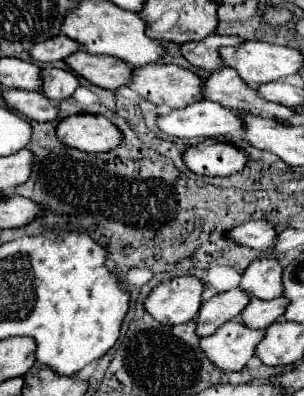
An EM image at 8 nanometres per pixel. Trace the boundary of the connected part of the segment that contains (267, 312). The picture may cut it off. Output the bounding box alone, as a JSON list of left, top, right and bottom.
[241,298,287,330]

